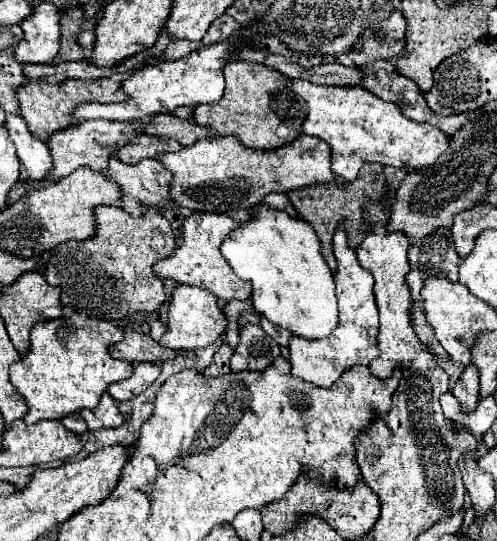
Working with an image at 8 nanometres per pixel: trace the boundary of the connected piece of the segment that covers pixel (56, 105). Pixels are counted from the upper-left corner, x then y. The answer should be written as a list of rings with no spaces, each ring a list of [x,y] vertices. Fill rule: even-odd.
[[[118,78],[66,80],[66,82],[62,82],[62,84],[48,84],[48,82],[44,82],[44,80],[28,80],[26,86],[18,88],[16,96],[18,96],[18,100],[20,100],[22,118],[26,120],[30,132],[32,132],[36,138],[40,138],[42,142],[48,142],[50,134],[54,134],[54,132],[58,132],[58,130],[66,130],[66,128],[72,126],[72,124],[78,124],[78,122],[74,122],[74,110],[76,110],[78,104],[82,104],[82,102],[118,102],[118,100],[126,100],[126,94],[122,92],[120,86],[122,86],[122,84],[120,84]]]

